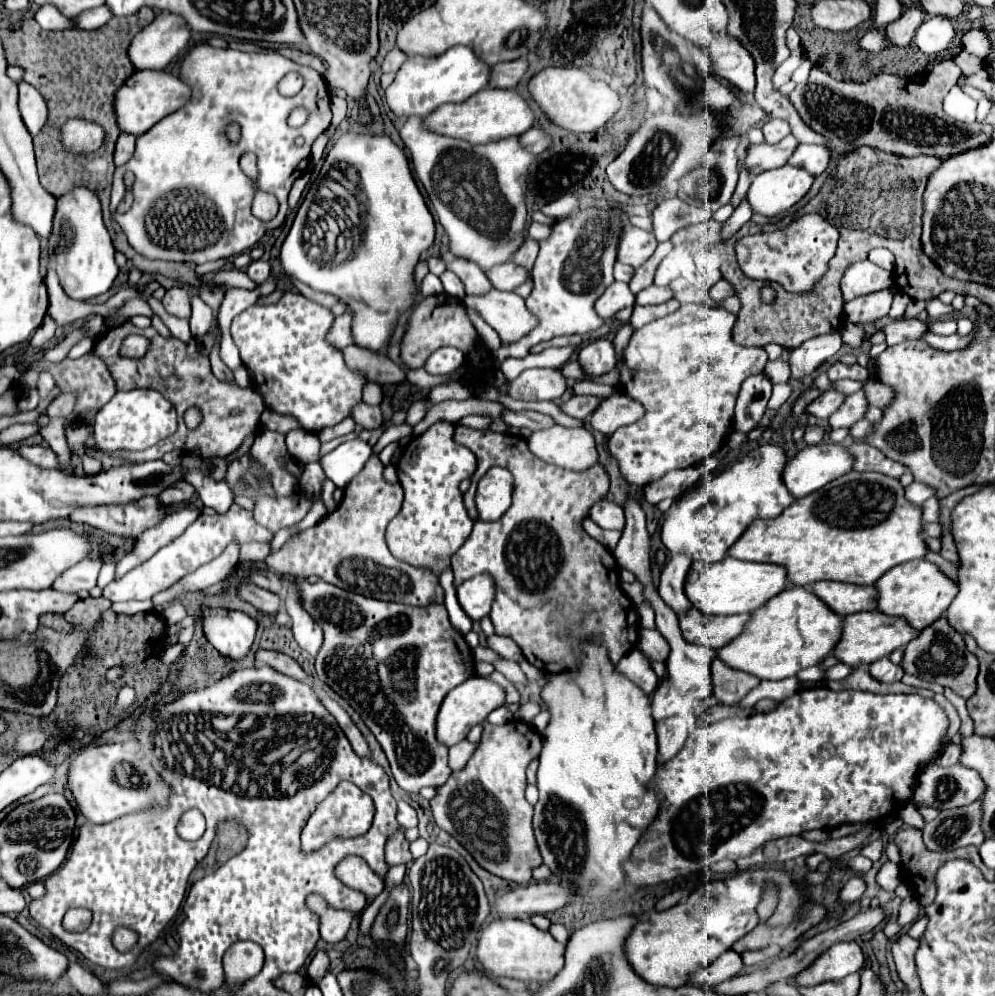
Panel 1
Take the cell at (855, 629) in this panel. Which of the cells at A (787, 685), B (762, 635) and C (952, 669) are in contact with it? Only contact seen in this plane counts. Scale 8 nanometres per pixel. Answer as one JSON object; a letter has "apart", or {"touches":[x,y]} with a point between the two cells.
{"A":"apart","B":{"touches":[840,636]},"C":{"touches":[911,639]}}

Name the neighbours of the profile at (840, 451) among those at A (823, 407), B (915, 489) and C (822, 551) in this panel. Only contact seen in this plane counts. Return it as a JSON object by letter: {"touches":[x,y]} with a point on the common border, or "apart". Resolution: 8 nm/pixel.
{"A":"apart","B":"apart","C":{"touches":[824,485]}}

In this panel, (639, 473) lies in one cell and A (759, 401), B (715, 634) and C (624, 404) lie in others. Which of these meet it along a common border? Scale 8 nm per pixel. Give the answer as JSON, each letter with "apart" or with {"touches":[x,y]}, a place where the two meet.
{"A":{"touches":[738,394]},"B":"apart","C":{"touches":[636,401]}}

